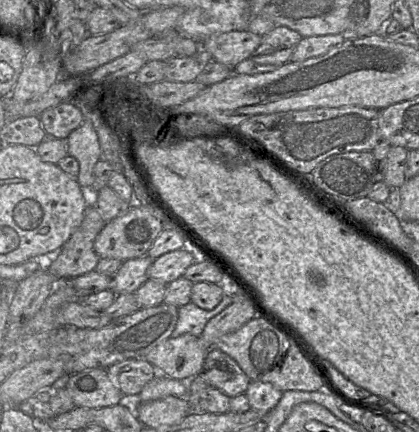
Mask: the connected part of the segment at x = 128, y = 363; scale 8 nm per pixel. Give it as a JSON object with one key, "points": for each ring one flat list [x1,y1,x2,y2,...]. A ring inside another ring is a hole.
{"points":[[129,359,111,365,107,372,124,397,136,399,142,387,154,378,155,368,144,359]]}

